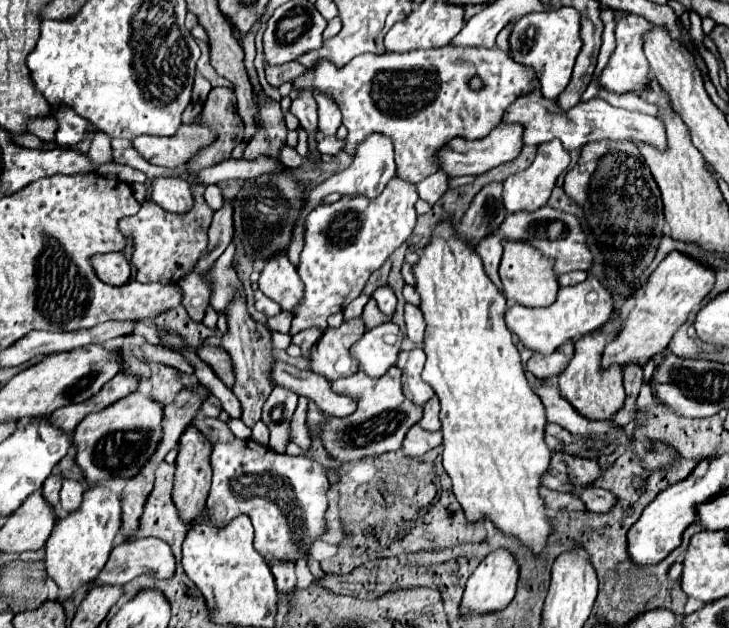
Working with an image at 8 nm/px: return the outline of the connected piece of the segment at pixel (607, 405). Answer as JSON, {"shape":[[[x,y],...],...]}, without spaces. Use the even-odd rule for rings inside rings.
{"shape":[[[620,319],[612,321],[614,331],[604,333],[604,331],[594,331],[586,335],[584,339],[576,341],[576,351],[568,367],[558,375],[558,387],[564,399],[586,419],[592,421],[606,421],[612,419],[624,405],[624,387],[622,387],[622,369],[618,365],[612,365],[610,369],[600,369],[600,359],[604,347],[616,337],[616,331],[620,327]]]}

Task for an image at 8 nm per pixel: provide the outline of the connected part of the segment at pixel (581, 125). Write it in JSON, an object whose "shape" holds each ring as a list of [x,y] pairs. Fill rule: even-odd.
{"shape":[[[536,81],[536,89],[524,97],[520,97],[506,113],[502,123],[520,123],[524,125],[524,143],[526,145],[542,145],[552,139],[560,139],[566,149],[580,149],[586,143],[600,141],[600,139],[614,139],[614,141],[638,141],[648,143],[656,149],[668,149],[666,143],[666,131],[664,123],[658,117],[650,117],[638,111],[626,111],[616,109],[604,99],[592,99],[586,103],[574,105],[570,111],[562,113],[556,105],[556,101],[548,101],[540,93],[540,81]]]}

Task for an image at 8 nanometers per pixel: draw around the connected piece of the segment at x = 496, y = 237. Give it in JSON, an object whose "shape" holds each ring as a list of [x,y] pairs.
{"shape":[[[496,231],[494,235],[482,239],[482,243],[478,245],[478,255],[482,259],[482,265],[484,265],[484,271],[488,271],[488,277],[490,281],[502,289],[502,283],[500,283],[500,277],[498,277],[498,265],[500,265],[500,259],[502,259],[502,237],[500,233]]]}

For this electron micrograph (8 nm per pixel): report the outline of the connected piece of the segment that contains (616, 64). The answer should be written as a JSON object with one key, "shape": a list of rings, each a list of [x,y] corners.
{"shape":[[[628,15],[624,19],[620,19],[616,23],[616,29],[614,29],[614,35],[616,35],[616,49],[612,51],[604,71],[600,73],[598,81],[600,81],[600,89],[606,89],[610,93],[642,93],[650,87],[652,83],[652,77],[650,77],[650,65],[646,61],[646,55],[642,51],[642,45],[644,45],[644,35],[652,29],[652,25],[640,17],[640,15]]]}

